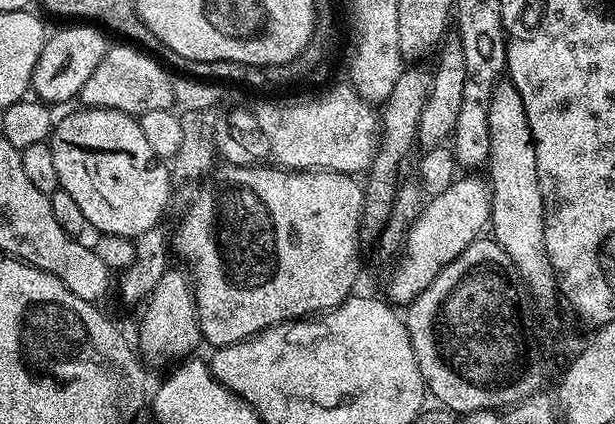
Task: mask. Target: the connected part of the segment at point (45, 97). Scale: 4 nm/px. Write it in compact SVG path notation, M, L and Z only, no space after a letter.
M68 26L72 27L58 32L57 35L49 34L45 38L44 48L38 57L38 65L32 74L31 90L35 98L48 105L64 103L67 99L75 100L80 94L82 85L86 85L87 79L90 78L90 73L98 69L98 61L102 61L110 46L109 40L104 40L105 32L99 26Z

